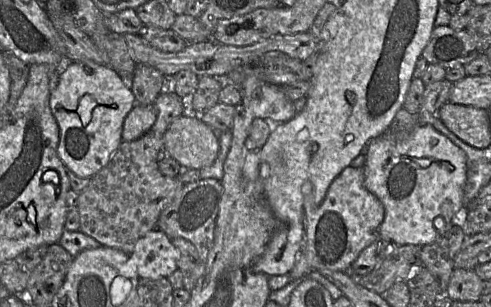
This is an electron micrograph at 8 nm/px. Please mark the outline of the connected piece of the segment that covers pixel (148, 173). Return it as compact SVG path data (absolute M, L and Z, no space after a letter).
M152 131L134 141L122 142L108 164L92 176L77 199L80 231L102 246L120 249L128 255L136 242L157 228L163 209L184 186L179 177L162 175L158 169L157 154L163 148L163 138Z

